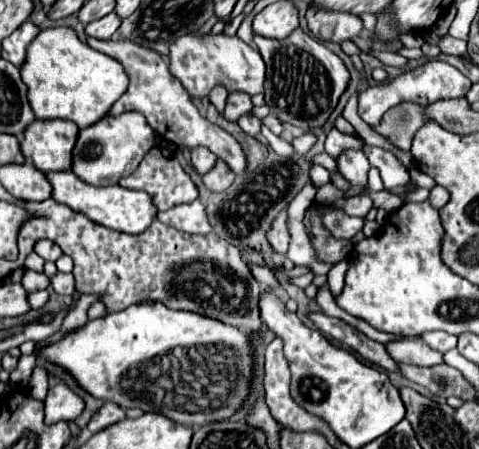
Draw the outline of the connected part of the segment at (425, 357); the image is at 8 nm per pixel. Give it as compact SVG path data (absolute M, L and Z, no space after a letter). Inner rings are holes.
M403 339L403 341L393 341L385 345L389 355L397 363L407 363L407 365L419 365L419 367L433 367L443 363L443 353L433 351L429 345L421 343L419 339Z

